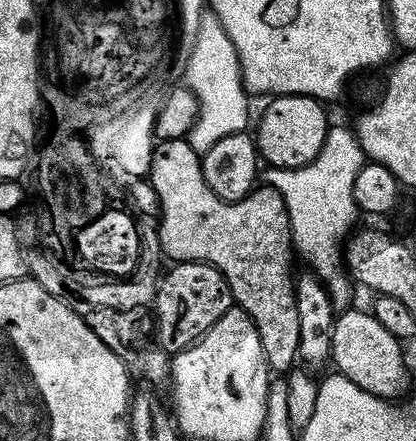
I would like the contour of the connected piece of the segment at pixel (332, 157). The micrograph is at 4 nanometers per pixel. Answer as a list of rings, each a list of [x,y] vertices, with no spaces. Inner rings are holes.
[[[334,125],[326,136],[320,154],[312,163],[294,169],[270,167],[262,175],[265,184],[280,189],[289,215],[291,242],[297,254],[310,263],[311,272],[325,285],[336,311],[345,310],[351,304],[352,283],[345,272],[340,244],[351,232],[354,217],[358,215],[354,187],[356,175],[364,167],[365,159],[353,130]]]

